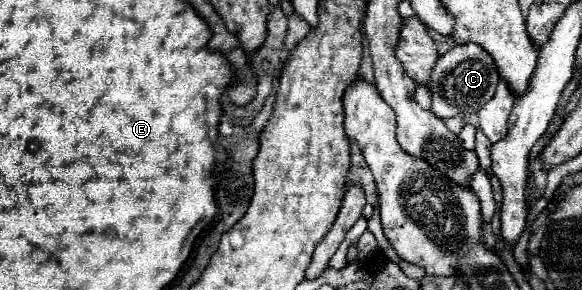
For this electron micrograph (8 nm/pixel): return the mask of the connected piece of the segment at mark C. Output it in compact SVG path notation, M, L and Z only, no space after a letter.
M463 44L451 48L437 60L437 66L431 72L433 114L439 118L451 118L479 112L481 106L493 98L499 78L501 76L493 58L477 44Z

